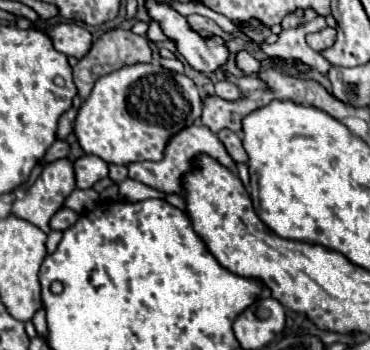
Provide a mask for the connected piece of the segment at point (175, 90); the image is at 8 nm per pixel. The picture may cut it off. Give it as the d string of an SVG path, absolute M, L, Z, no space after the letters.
M131 64L117 72L111 72L103 78L99 78L91 90L91 96L83 102L79 108L77 120L75 120L75 134L81 144L81 148L87 154L99 156L107 164L131 164L131 162L143 162L143 160L161 160L163 148L167 148L167 140L175 136L175 132L181 132L183 128L197 124L201 120L203 100L193 84L191 78L185 74L171 72L163 68L161 64Z

